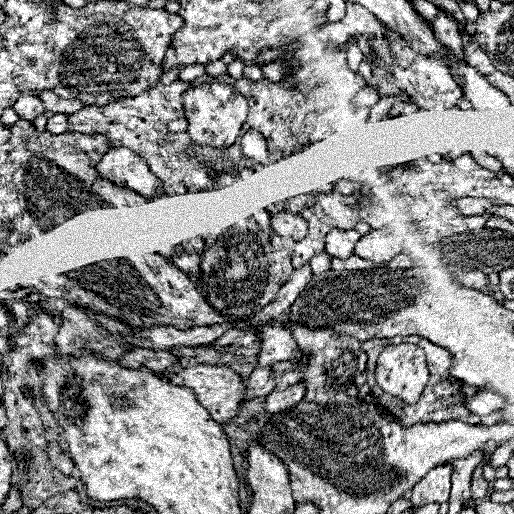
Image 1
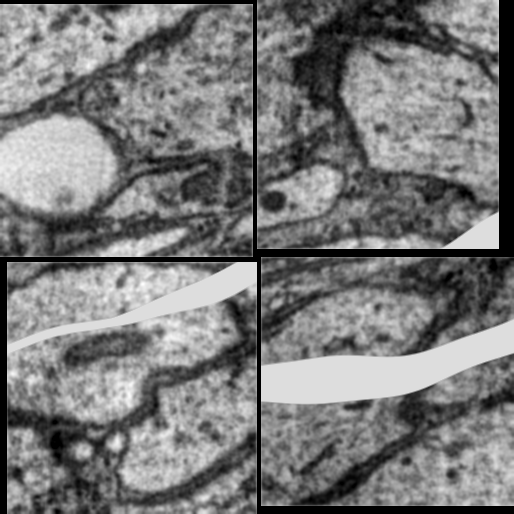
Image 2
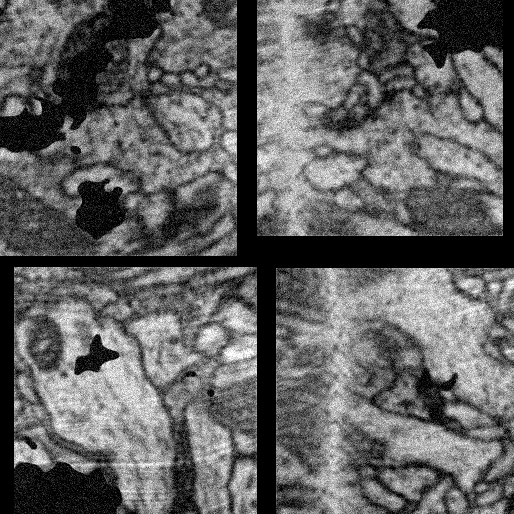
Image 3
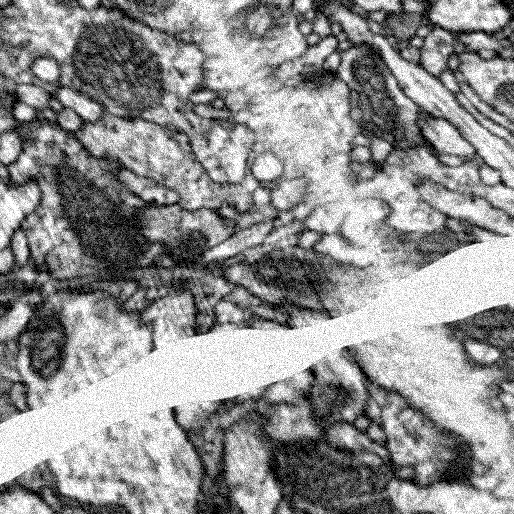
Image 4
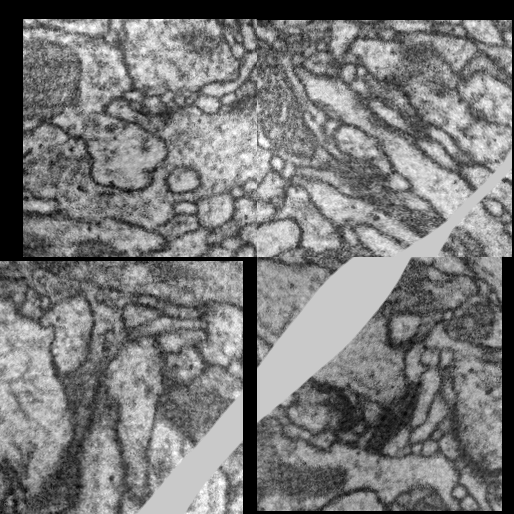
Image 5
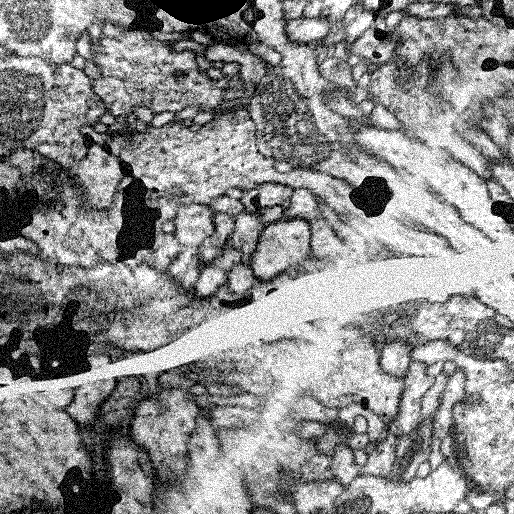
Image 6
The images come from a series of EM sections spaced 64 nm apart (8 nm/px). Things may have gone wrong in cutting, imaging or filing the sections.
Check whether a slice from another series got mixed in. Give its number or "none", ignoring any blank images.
2

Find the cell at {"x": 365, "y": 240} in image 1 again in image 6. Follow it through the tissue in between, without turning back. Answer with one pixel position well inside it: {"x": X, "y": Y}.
{"x": 278, "y": 246}

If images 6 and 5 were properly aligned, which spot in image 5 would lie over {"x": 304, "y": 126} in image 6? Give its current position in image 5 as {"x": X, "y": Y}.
{"x": 295, "y": 120}

